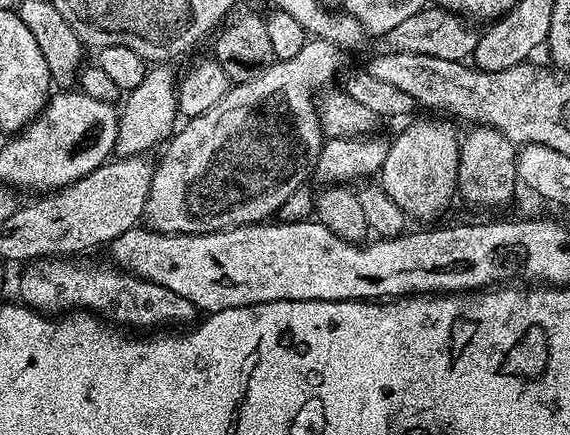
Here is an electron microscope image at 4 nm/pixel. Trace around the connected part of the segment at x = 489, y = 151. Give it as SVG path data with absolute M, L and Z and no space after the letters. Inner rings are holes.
M476 125L469 131L458 146L457 196L478 209L498 209L508 204L520 189L516 146L503 133L487 125Z

